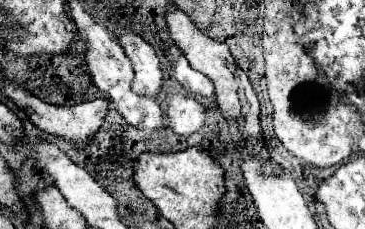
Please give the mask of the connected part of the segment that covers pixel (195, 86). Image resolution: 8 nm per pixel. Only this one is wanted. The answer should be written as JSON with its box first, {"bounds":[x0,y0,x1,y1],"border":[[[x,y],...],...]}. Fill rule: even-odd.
{"bounds":[175,56,215,98],"border":[[[181,56],[181,58],[177,60],[175,78],[177,78],[179,84],[181,84],[187,92],[191,92],[191,94],[197,94],[197,96],[203,96],[203,98],[213,98],[213,96],[215,96],[215,86],[213,86],[213,82],[211,82],[205,74],[201,74],[201,72],[197,72],[197,70],[191,70],[191,66],[189,66],[189,62],[187,62],[185,56]]]}

